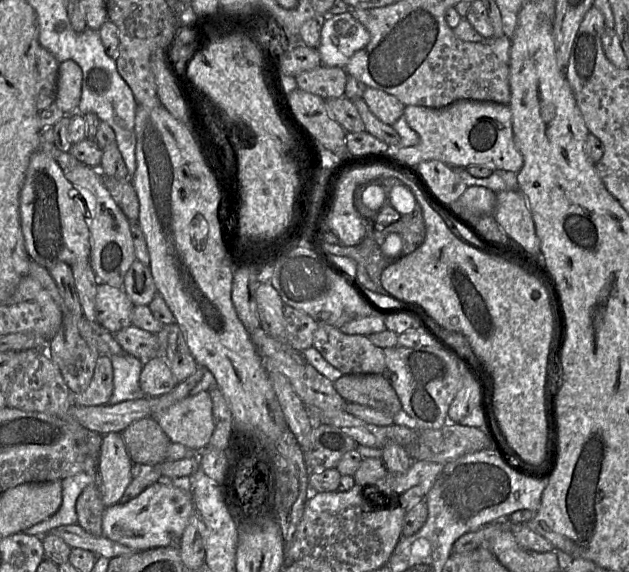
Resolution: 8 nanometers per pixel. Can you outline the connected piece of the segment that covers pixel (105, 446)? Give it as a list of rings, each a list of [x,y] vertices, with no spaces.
[[[121,433],[102,435],[97,468],[100,497],[104,507],[121,502],[126,488],[135,476],[134,463],[128,455]]]

